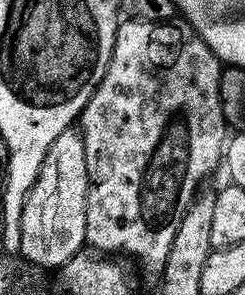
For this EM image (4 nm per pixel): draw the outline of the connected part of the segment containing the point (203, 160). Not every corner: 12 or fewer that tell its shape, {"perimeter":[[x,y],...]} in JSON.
{"perimeter":[[129,17],[79,116],[85,242],[160,273],[222,162],[223,64]]}

